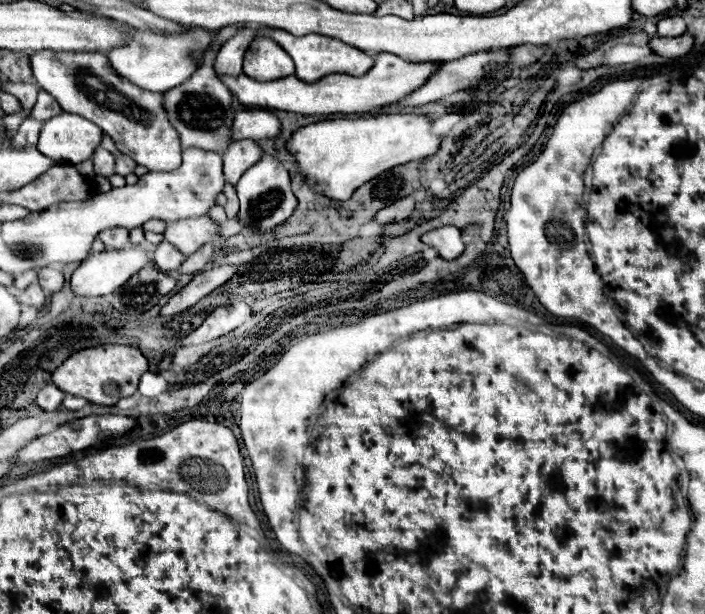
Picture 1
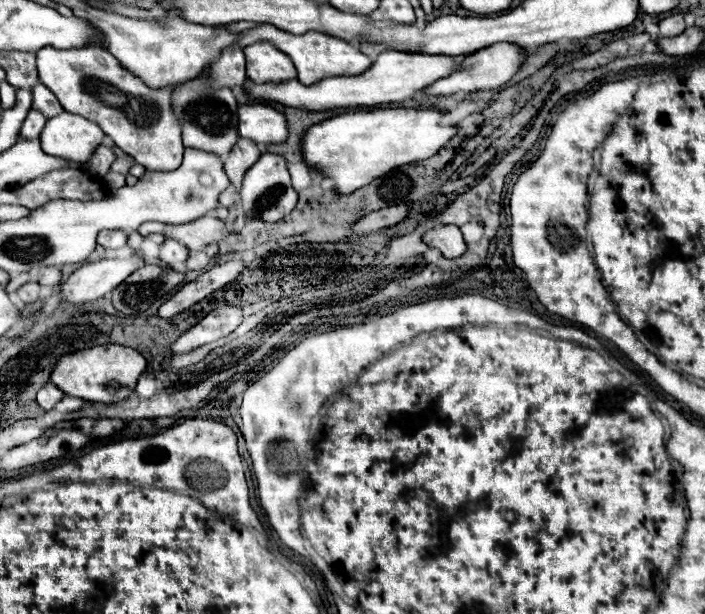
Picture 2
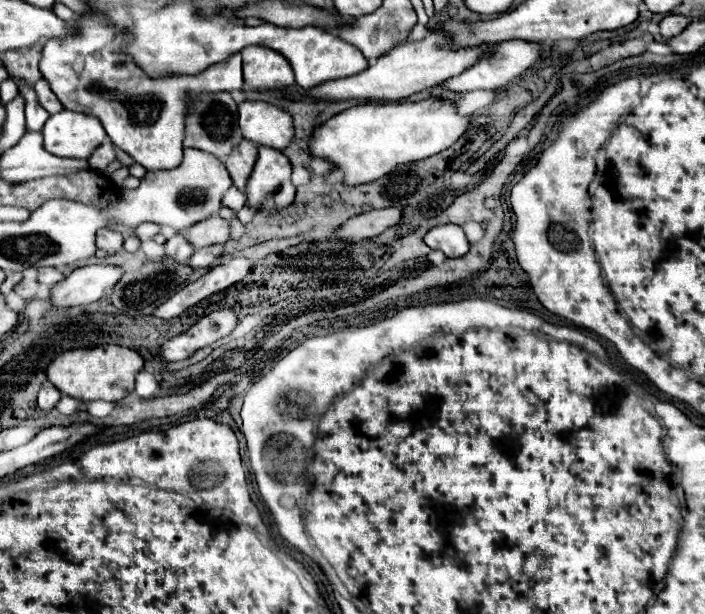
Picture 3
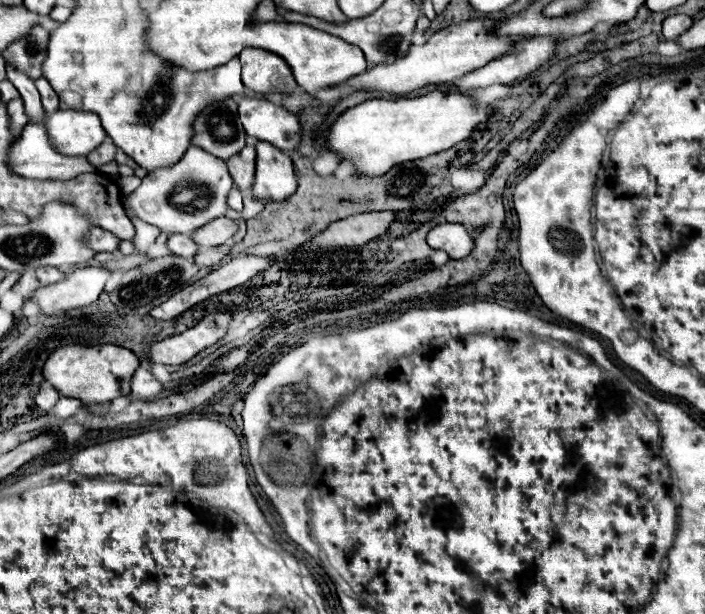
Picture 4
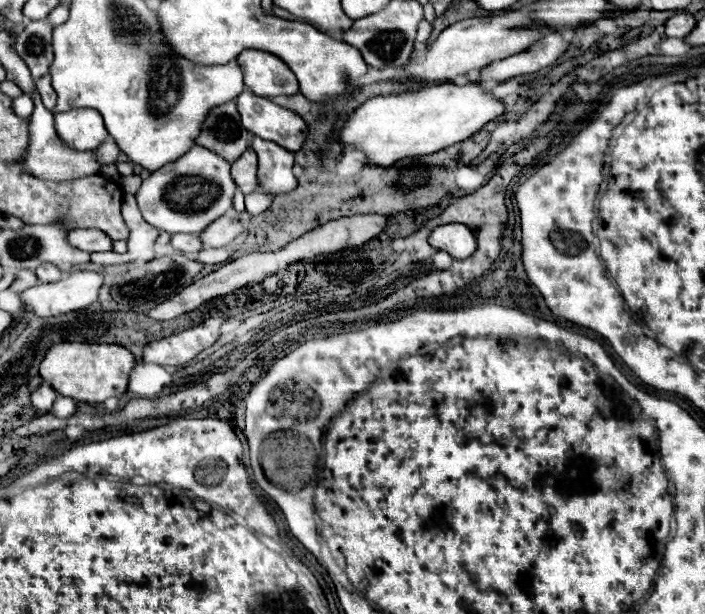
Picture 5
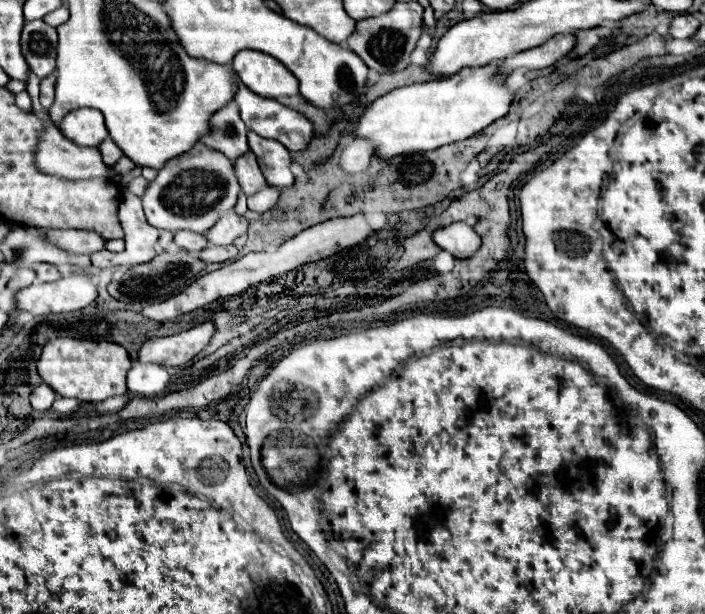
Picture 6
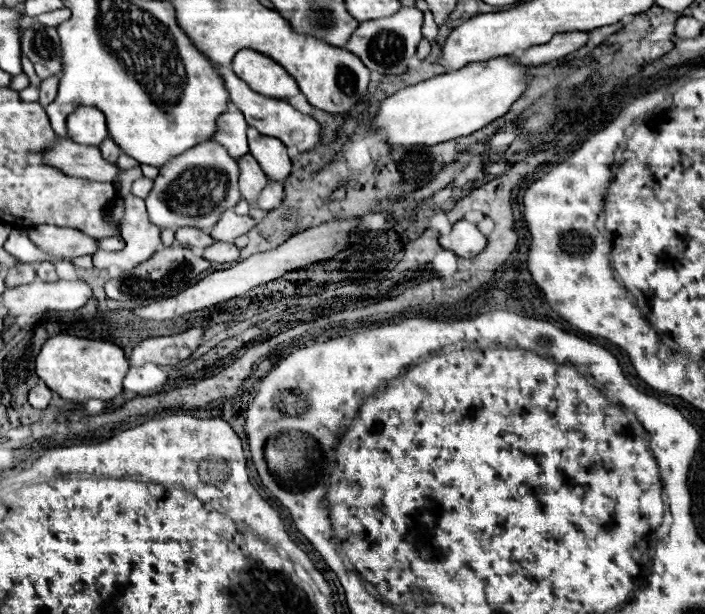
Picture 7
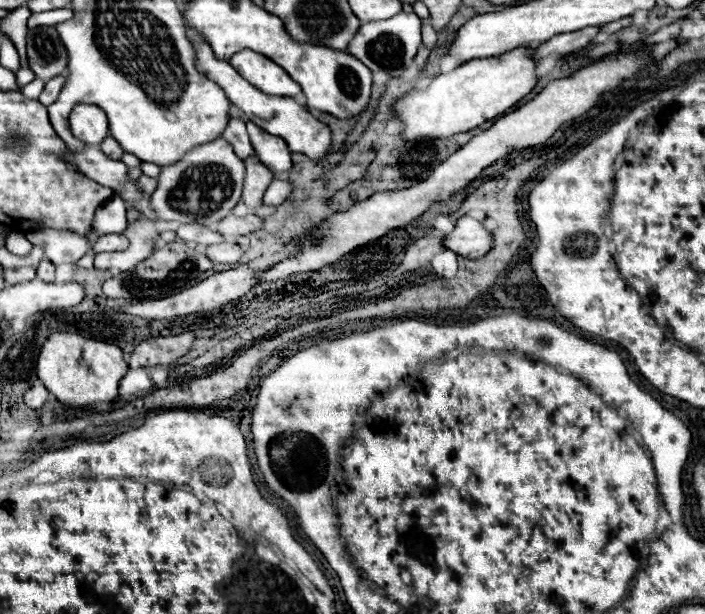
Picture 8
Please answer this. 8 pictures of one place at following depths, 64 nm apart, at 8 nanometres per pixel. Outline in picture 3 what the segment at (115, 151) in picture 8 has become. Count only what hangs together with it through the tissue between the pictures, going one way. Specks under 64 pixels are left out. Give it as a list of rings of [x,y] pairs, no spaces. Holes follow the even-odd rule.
[[[106,140],[106,142],[100,144],[100,146],[94,150],[94,154],[88,158],[88,166],[90,166],[90,170],[94,170],[94,172],[104,172],[104,170],[108,168],[108,164],[114,162],[114,160],[116,160],[114,144]]]

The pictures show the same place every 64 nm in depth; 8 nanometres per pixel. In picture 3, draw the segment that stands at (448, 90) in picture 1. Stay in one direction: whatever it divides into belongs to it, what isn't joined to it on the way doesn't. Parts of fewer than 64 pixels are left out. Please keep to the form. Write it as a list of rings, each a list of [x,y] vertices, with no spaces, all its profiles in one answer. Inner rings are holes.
[[[510,40],[510,42],[502,42],[496,44],[492,50],[488,50],[484,56],[480,56],[480,60],[464,70],[460,76],[454,76],[450,80],[446,80],[444,84],[440,84],[442,88],[450,90],[450,92],[470,92],[470,90],[496,90],[496,88],[506,88],[510,86],[520,74],[524,74],[542,54],[542,44],[528,44],[522,40]]]

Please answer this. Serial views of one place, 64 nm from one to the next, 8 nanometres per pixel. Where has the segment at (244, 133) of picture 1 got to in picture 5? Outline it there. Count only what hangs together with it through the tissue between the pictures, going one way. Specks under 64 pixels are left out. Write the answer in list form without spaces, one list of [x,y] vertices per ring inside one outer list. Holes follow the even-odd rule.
[[[246,90],[236,98],[236,105],[244,128],[248,128],[248,132],[254,136],[276,142],[290,152],[302,148],[308,128],[306,122],[292,110],[286,110],[268,98],[254,96]]]

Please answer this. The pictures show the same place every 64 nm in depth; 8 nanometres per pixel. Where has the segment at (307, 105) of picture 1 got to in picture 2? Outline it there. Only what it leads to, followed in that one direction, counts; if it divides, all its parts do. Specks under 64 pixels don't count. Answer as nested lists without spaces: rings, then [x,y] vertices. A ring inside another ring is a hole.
[[[384,50],[376,56],[374,64],[358,76],[330,76],[316,84],[304,86],[298,80],[278,82],[278,84],[254,84],[250,80],[244,82],[244,92],[252,100],[264,100],[264,102],[276,102],[288,108],[298,108],[306,112],[324,112],[332,108],[374,108],[380,104],[390,102],[402,102],[412,98],[416,92],[424,90],[428,84],[456,72],[460,62],[466,56],[428,56],[428,54],[406,54],[396,50]]]

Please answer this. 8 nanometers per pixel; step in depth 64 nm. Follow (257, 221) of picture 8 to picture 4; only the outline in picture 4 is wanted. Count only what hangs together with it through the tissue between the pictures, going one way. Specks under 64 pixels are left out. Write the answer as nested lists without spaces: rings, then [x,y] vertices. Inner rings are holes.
[[[216,218],[210,220],[208,224],[204,224],[202,228],[198,228],[196,232],[192,232],[192,240],[198,246],[222,246],[228,244],[230,238],[236,234],[238,226],[234,220],[230,218]]]

